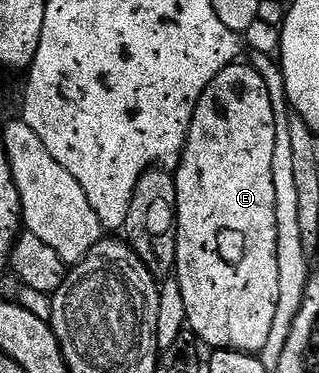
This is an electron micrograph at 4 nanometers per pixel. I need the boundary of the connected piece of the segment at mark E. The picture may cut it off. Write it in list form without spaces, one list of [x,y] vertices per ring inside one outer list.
[[[249,64],[225,66],[208,84],[196,104],[196,112],[186,133],[186,146],[182,158],[173,171],[176,184],[176,208],[178,209],[178,232],[174,269],[179,282],[180,293],[187,310],[186,321],[199,343],[207,342],[214,350],[239,350],[245,354],[257,355],[272,332],[272,319],[276,317],[276,300],[280,297],[280,264],[276,264],[276,184],[272,184],[272,152],[276,149],[276,116],[273,115],[272,101],[268,87],[260,78],[259,72]]]

